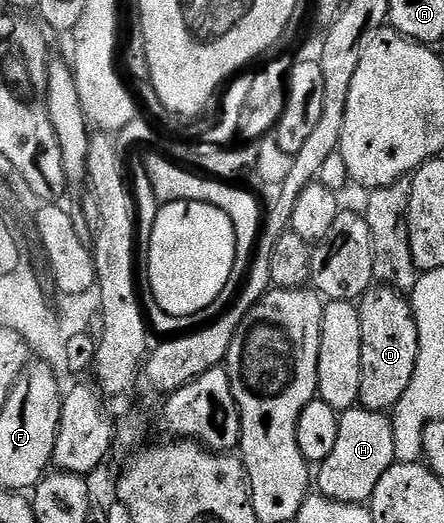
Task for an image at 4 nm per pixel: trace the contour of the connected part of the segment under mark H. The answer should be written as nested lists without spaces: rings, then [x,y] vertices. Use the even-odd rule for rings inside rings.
[[[362,407],[344,409],[339,413],[337,444],[329,459],[317,465],[318,492],[345,504],[363,505],[370,502],[377,483],[381,483],[381,475],[385,475],[393,464],[396,464],[395,436],[391,417]]]

